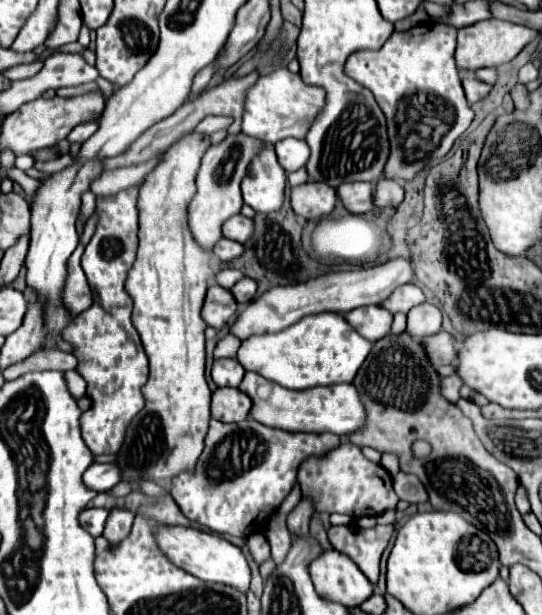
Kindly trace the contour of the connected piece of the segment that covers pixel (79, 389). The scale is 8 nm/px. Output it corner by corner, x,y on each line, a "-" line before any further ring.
69,370
69,372
65,372
65,378
67,378
69,390
71,390
71,394
73,394
75,398
81,398
81,396
85,396
85,390
87,390
87,386
85,386
85,380
83,380
83,376
81,376
77,370

